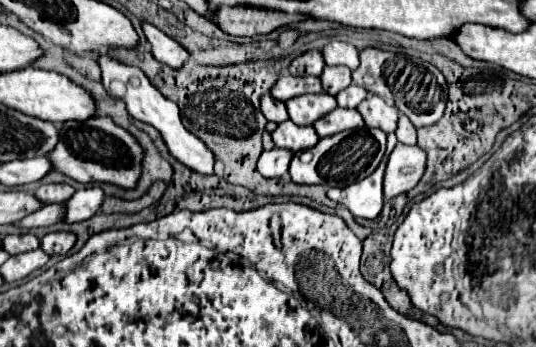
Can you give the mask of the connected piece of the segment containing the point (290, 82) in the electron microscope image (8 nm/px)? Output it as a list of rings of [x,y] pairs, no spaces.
[[[285,74],[271,88],[271,96],[279,98],[283,102],[289,100],[289,98],[295,98],[299,94],[307,94],[307,92],[323,92],[321,80],[317,76],[291,76],[291,74]]]

